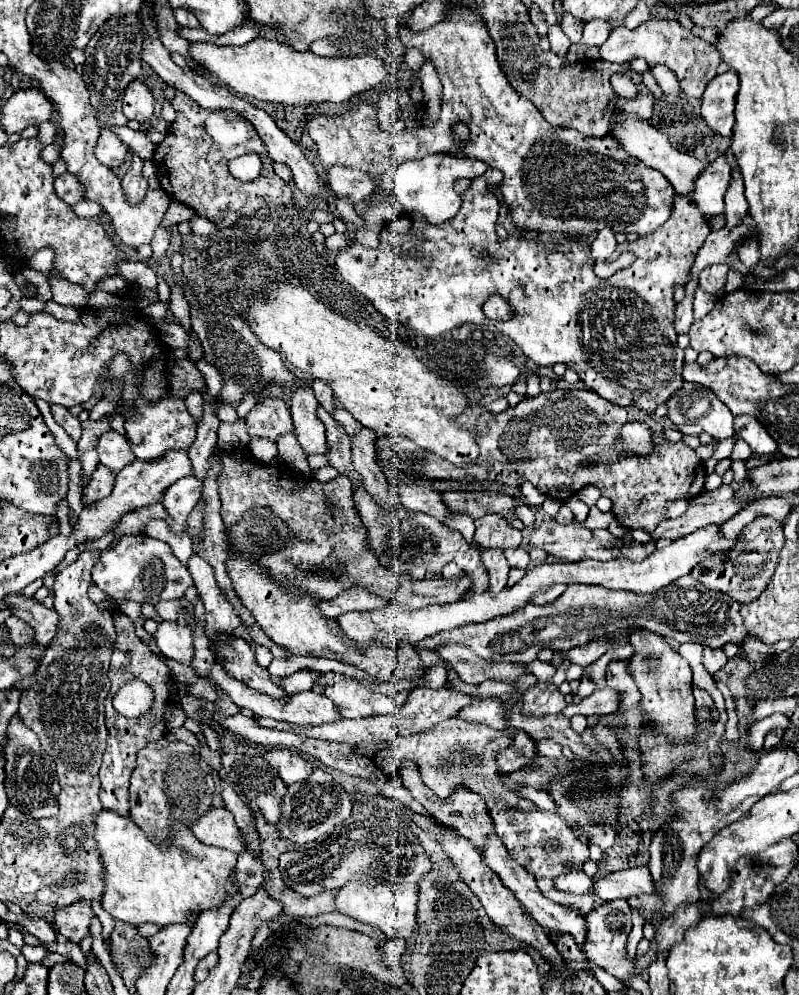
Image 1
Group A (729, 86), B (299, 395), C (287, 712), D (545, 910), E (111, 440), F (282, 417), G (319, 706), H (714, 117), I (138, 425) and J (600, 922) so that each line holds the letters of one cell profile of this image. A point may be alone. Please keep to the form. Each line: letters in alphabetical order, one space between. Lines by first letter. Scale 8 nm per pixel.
A H
B
C G
D
E
F
I
J

